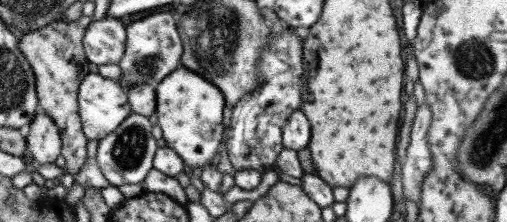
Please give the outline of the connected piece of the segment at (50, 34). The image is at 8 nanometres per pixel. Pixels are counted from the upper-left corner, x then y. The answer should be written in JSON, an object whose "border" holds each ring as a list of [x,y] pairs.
{"border":[[[81,16],[79,21],[67,22],[65,19],[54,21],[46,27],[25,33],[19,39],[20,48],[27,56],[36,73],[36,85],[41,109],[53,117],[59,126],[62,137],[62,156],[64,169],[71,175],[86,167],[88,137],[80,116],[79,90],[82,81],[91,73],[91,61],[87,57],[84,37],[87,28],[94,22],[93,16]]]}

